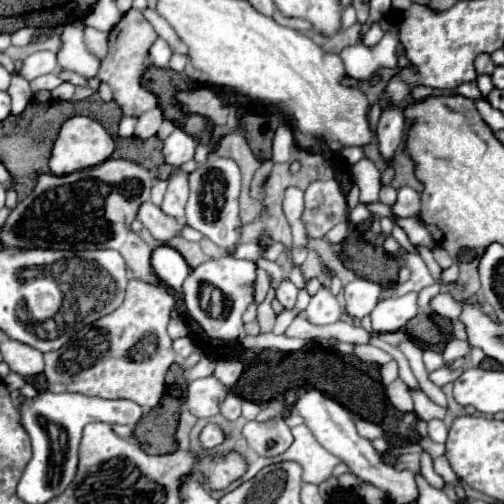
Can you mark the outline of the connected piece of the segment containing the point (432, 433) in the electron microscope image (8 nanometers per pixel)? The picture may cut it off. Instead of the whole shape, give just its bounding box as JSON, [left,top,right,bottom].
[427,420,447,444]

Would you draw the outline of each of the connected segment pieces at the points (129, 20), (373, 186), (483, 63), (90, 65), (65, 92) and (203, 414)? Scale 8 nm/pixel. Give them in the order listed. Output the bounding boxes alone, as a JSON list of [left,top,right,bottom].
[[99,10,157,116],[351,158,381,204],[475,54,495,74],[57,24,99,78],[51,84,75,100],[183,376,229,418]]

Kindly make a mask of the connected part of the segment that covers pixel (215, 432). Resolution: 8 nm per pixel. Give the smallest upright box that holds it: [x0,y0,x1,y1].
[201,424,225,450]

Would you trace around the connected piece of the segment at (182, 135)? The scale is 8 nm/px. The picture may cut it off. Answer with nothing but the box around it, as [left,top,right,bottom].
[163,128,197,166]

